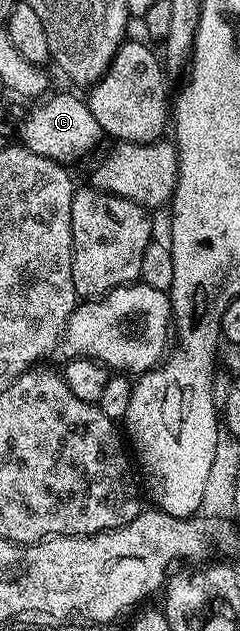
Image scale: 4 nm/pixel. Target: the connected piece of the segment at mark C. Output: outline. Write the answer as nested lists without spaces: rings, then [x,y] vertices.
[[[58,92],[39,99],[34,108],[22,120],[17,139],[23,148],[32,150],[44,158],[52,158],[60,164],[73,165],[73,160],[82,160],[101,140],[104,133],[100,122],[92,118],[92,110],[85,99],[70,92]]]

